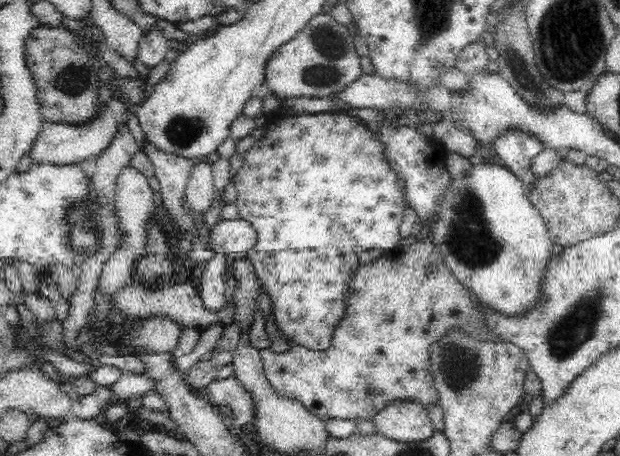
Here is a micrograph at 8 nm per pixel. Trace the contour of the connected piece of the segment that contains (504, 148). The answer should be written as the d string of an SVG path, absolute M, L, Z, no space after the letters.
M512 129L491 142L496 161L509 169L527 189L533 186L535 176L530 172L530 163L546 147L535 135Z

